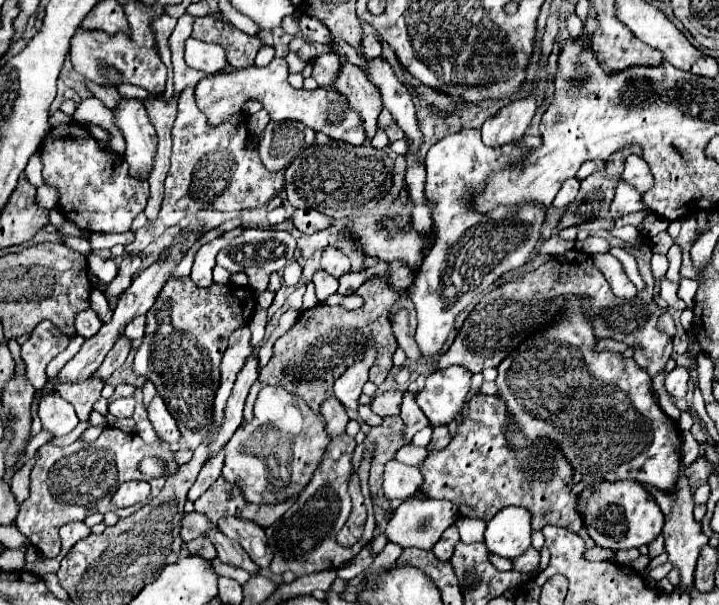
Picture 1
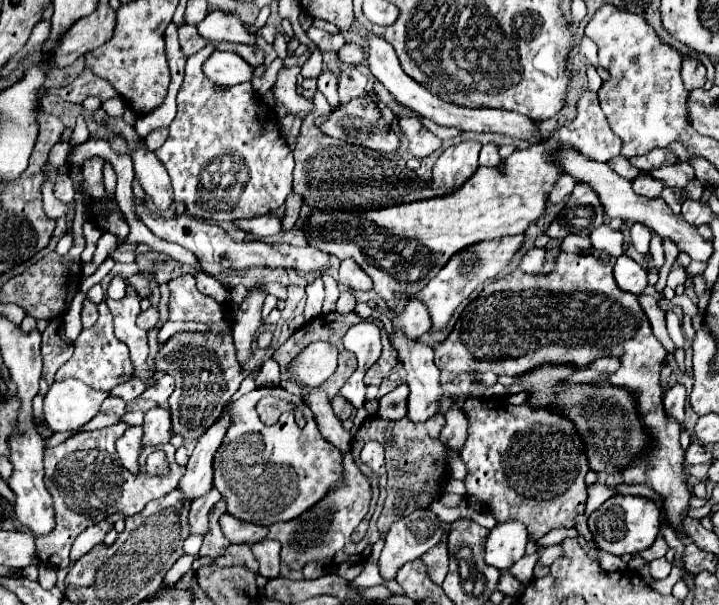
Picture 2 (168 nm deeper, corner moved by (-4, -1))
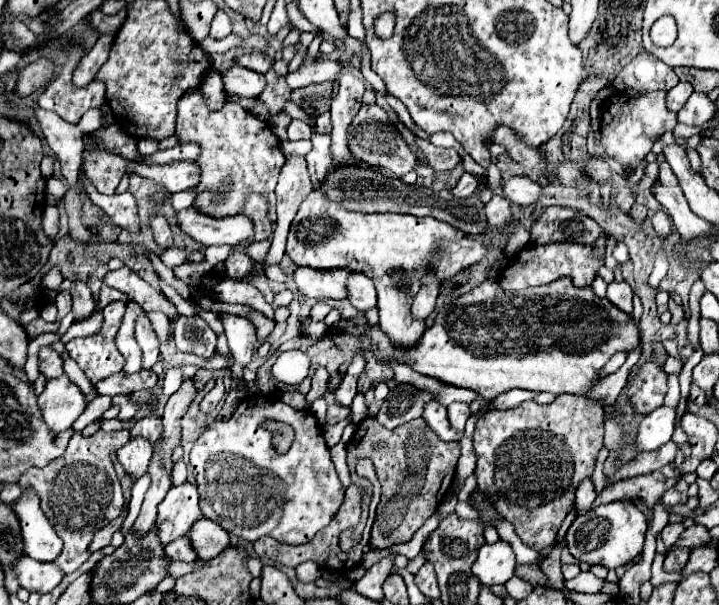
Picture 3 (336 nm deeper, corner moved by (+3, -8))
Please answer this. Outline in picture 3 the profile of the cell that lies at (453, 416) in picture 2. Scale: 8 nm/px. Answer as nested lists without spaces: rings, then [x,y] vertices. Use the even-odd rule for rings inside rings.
[[[453,402],[453,404],[447,406],[447,412],[449,412],[449,422],[451,422],[451,426],[461,432],[461,430],[465,428],[467,418],[471,416],[469,406],[463,404],[463,402]]]

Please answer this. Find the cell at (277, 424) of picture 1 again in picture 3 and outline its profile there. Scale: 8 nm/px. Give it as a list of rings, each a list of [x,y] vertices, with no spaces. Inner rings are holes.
[[[265,394],[245,396],[229,420],[213,422],[209,430],[203,432],[193,444],[189,464],[199,488],[199,508],[203,516],[215,520],[229,534],[251,540],[251,544],[261,536],[273,536],[275,540],[293,546],[309,542],[321,528],[325,528],[333,520],[345,496],[317,418],[307,410],[295,410],[279,398]],[[269,418],[279,418],[279,422],[285,422],[295,430],[295,440],[285,454],[275,452],[271,442],[273,434],[261,426]]]

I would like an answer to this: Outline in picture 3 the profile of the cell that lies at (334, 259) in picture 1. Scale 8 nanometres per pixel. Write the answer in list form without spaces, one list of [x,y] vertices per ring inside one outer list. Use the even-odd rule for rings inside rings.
[[[353,274],[349,278],[349,298],[347,298],[359,312],[367,312],[377,306],[377,292],[373,288],[373,280],[365,274]]]

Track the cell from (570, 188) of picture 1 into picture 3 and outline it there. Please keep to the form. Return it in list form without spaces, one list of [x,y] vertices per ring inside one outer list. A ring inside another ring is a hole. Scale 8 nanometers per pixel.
[[[513,176],[503,182],[503,196],[515,204],[535,204],[541,196],[541,186],[527,176]]]

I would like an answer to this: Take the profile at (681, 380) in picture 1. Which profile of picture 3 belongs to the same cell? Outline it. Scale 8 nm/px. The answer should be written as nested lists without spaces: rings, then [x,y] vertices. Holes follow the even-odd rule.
[[[661,406],[653,410],[649,416],[643,418],[637,430],[635,446],[639,452],[651,452],[667,444],[673,436],[673,422],[675,422],[675,410]]]

